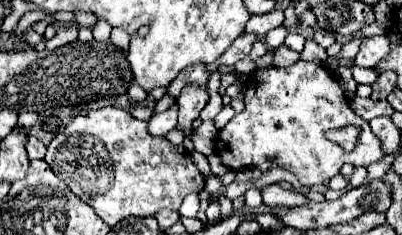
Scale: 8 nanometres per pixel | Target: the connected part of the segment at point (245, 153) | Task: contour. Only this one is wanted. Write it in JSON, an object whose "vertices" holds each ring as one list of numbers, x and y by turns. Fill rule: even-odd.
{"vertices":[[299,60,291,68,271,66,271,68,255,70,247,78,245,88,247,88,245,90,245,110,241,114,237,114,225,128,221,128,219,136,217,136,217,152,227,168,243,170,243,168,255,166,261,172,265,172,273,166,279,166,279,168,293,172,303,186,317,186,323,180,329,180,335,174,339,174,343,164,369,166,369,164,383,158,381,142,377,140,377,136,373,136,369,122,365,122,363,118,353,114,339,82,335,80,333,74,329,74,329,70,323,64],[345,126,357,126,361,130,359,138,357,138,357,146,353,152,345,152,339,144,331,142,325,136,327,130,337,130,337,128,345,128]]}

